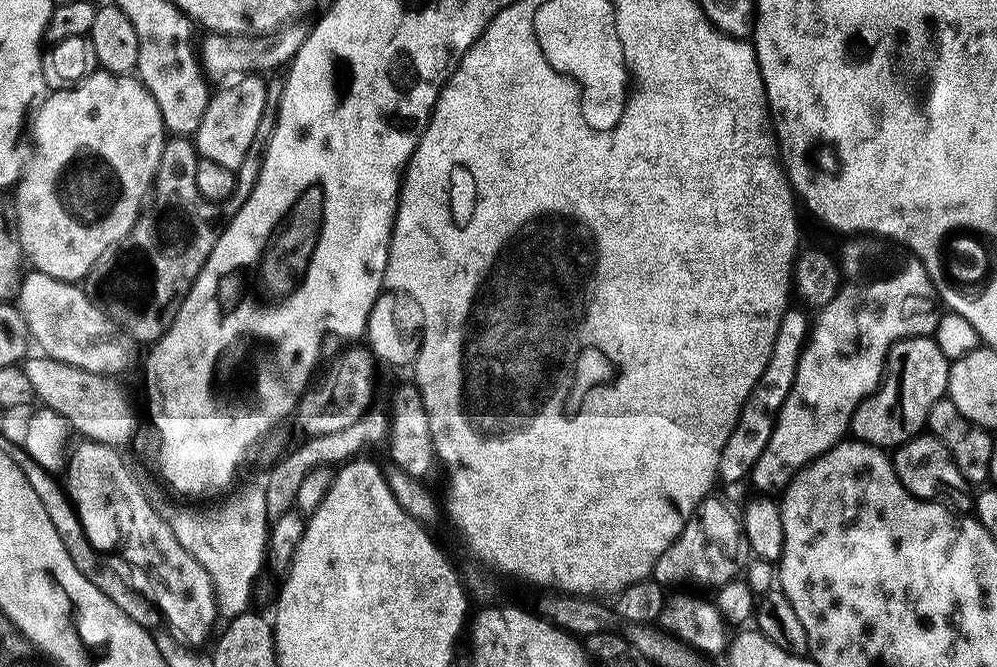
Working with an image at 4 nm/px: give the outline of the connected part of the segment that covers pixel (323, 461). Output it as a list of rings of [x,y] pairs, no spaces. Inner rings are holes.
[[[372,406],[368,411],[354,422],[354,426],[346,426],[346,430],[334,430],[334,434],[322,434],[305,439],[305,444],[301,448],[293,450],[289,456],[284,456],[268,472],[268,481],[262,485],[262,491],[266,498],[266,510],[269,517],[275,518],[293,511],[296,499],[298,498],[298,486],[306,479],[306,474],[310,470],[325,466],[340,466],[353,458],[359,457],[363,448],[368,448],[371,444],[380,444],[389,439],[390,436],[390,416],[378,406]]]

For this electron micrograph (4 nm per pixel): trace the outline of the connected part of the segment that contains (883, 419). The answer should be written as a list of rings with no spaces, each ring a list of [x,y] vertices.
[[[913,334],[897,340],[888,351],[880,387],[856,407],[852,416],[851,435],[864,444],[873,444],[881,450],[895,450],[906,441],[925,431],[934,402],[945,399],[948,391],[950,362],[938,350],[931,335]]]

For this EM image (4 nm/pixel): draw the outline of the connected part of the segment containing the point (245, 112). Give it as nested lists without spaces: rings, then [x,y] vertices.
[[[244,74],[239,77],[237,84],[232,84],[229,88],[224,88],[221,92],[216,91],[209,99],[206,114],[202,116],[202,122],[194,134],[194,143],[197,153],[203,159],[210,162],[218,162],[218,166],[226,166],[233,170],[240,170],[244,164],[244,159],[250,156],[250,144],[254,142],[254,134],[257,133],[258,120],[262,116],[263,107],[270,97],[270,91],[256,74]]]

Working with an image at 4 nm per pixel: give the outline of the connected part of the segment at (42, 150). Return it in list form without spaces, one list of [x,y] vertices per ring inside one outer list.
[[[94,70],[71,88],[43,97],[35,112],[36,121],[31,121],[30,132],[32,128],[36,153],[29,164],[27,161],[14,188],[14,228],[23,259],[29,260],[35,271],[50,274],[50,278],[80,282],[136,224],[138,209],[145,203],[144,184],[153,183],[160,165],[166,129],[158,102],[154,102],[139,79],[103,70]]]

